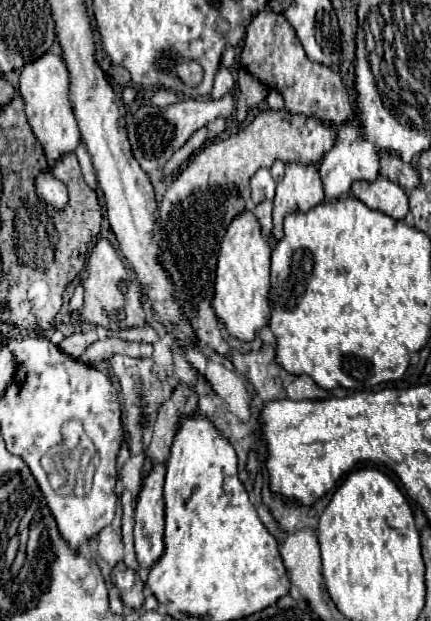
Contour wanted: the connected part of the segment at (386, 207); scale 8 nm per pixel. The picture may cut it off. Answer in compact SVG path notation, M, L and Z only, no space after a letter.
M379 176L373 182L357 180L351 186L351 196L359 198L371 210L379 210L395 220L403 220L409 212L409 202L407 202L405 190L399 184L395 184L383 176Z

